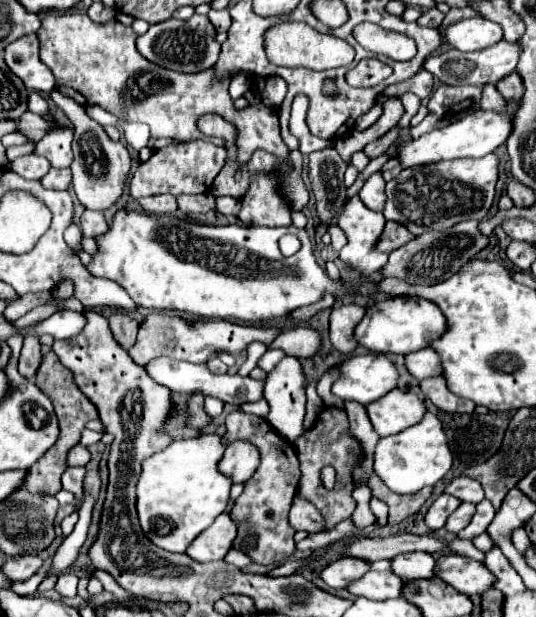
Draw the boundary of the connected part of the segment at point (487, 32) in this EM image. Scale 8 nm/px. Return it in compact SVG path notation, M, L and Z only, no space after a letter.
M481 16L461 20L447 28L447 40L461 52L485 50L503 40L503 28L497 22L489 22Z

